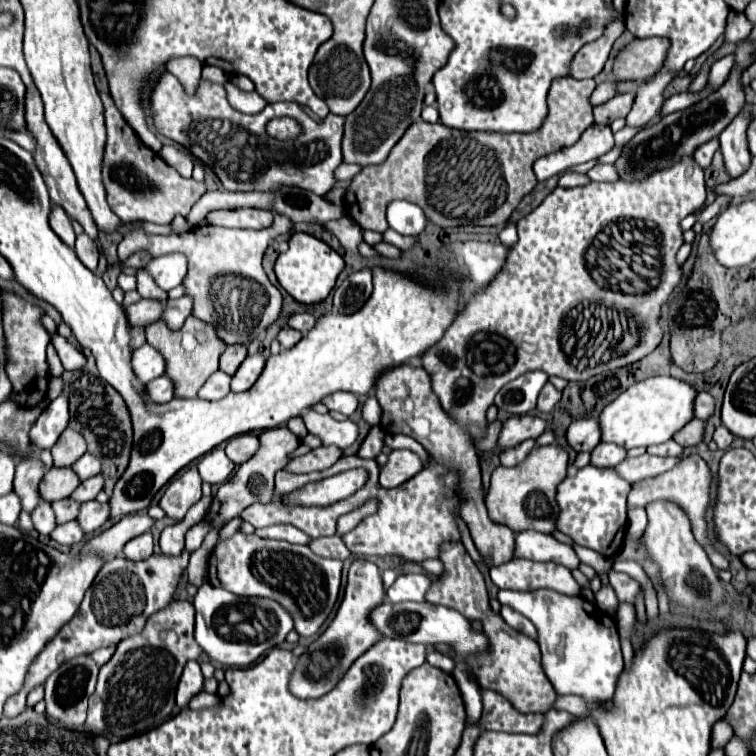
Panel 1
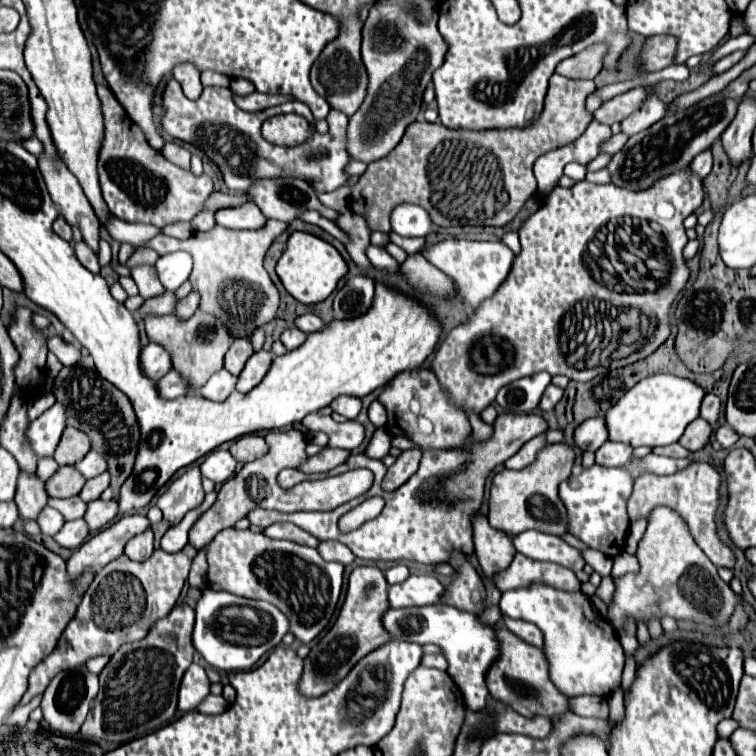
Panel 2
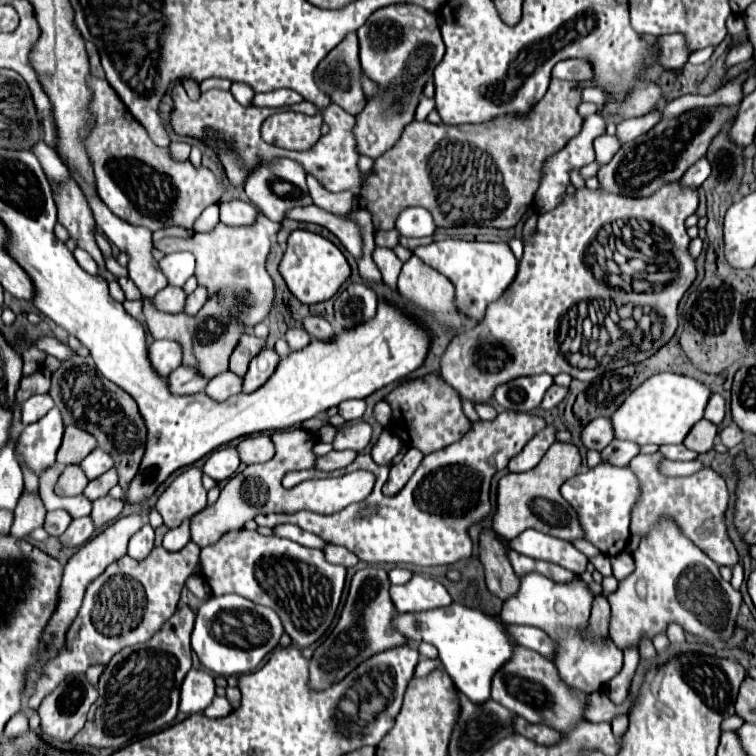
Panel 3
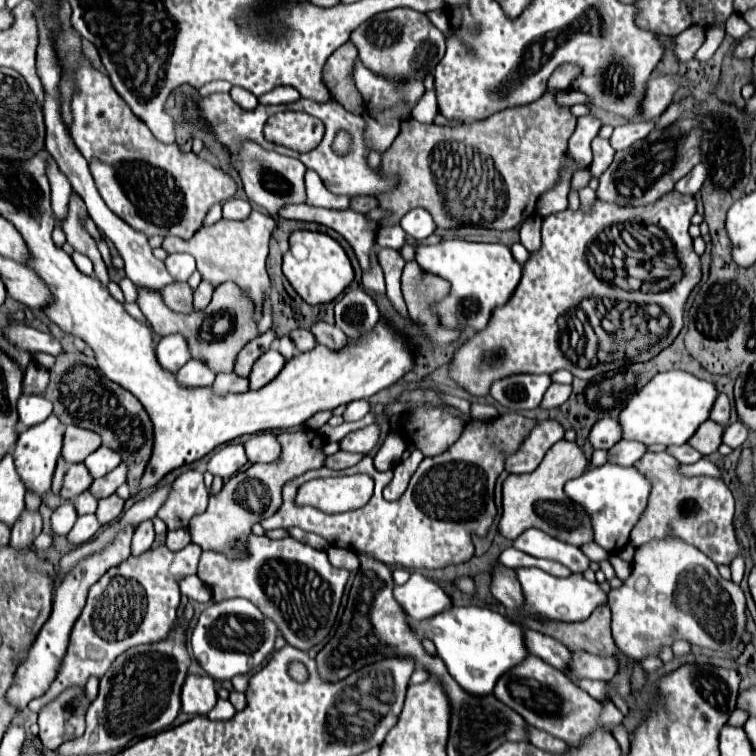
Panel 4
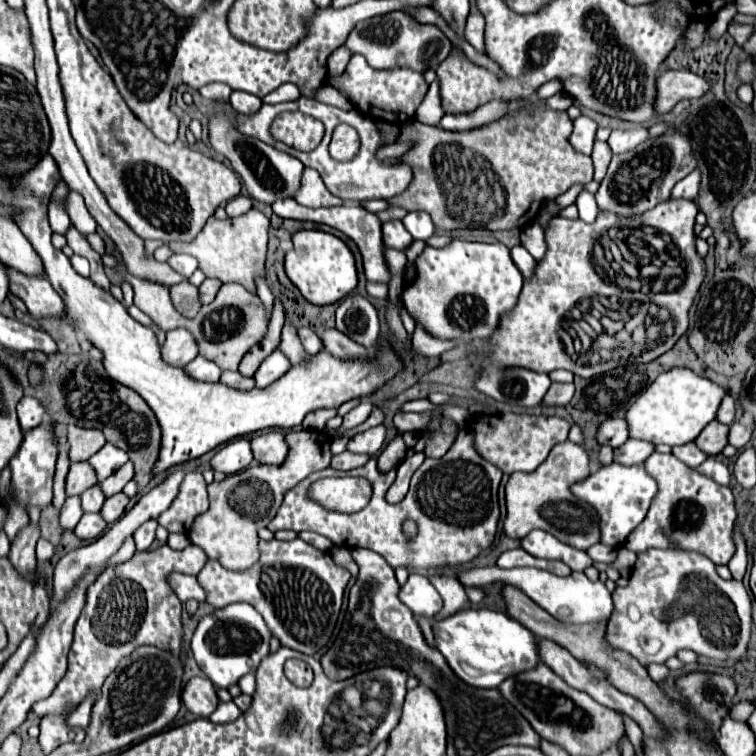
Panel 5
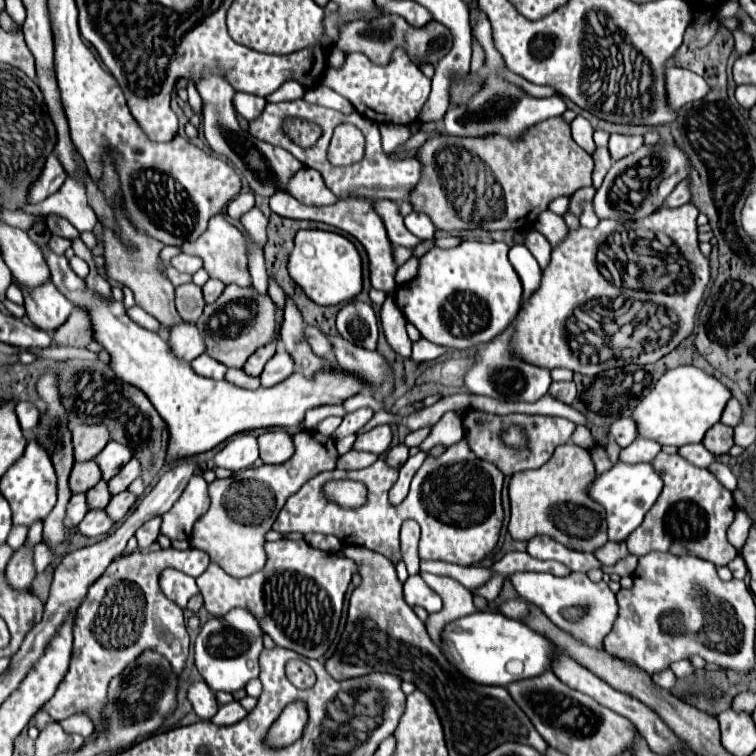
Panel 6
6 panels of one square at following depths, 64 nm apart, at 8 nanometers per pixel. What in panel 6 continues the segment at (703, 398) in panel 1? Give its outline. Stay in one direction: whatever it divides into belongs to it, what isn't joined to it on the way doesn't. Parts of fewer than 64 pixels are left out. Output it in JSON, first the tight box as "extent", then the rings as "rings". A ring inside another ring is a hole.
{"extent":[722,398,742,426],"rings":[[[732,398],[728,404],[726,404],[726,410],[724,410],[724,416],[722,416],[722,422],[728,424],[728,426],[738,426],[742,422],[742,406],[736,398]]]}

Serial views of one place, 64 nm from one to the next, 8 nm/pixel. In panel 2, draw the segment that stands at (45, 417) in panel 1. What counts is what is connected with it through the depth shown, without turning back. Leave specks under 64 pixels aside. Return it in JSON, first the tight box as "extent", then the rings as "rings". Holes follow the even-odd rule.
{"extent":[26,402,66,458],"rings":[[[58,402],[50,410],[46,410],[40,418],[30,422],[26,430],[26,440],[28,444],[32,442],[36,458],[50,458],[54,454],[64,428],[66,428],[64,408]]]}

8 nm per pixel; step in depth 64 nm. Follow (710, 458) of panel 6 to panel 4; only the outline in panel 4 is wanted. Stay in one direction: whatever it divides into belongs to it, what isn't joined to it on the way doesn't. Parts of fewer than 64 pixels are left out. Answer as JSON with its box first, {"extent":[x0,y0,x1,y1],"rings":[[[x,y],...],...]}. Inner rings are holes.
{"extent":[666,444,702,464],"rings":[[[684,444],[684,446],[668,446],[666,450],[668,454],[672,454],[680,464],[694,464],[702,458],[702,454],[698,450],[694,450],[690,444]]]}

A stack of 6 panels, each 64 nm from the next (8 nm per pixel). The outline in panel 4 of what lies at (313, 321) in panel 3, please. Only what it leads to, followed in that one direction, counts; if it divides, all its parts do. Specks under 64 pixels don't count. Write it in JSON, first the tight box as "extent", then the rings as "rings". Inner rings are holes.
{"extent":[312,322,350,350],"rings":[[[316,322],[312,326],[312,334],[316,336],[318,344],[324,344],[330,350],[342,350],[346,348],[346,344],[350,344],[350,338],[346,338],[346,334],[340,328],[330,326],[326,322]]]}

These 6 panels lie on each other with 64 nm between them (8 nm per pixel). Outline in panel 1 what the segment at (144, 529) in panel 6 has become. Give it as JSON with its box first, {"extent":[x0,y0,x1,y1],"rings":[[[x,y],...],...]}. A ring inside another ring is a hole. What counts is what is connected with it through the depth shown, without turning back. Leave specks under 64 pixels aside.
{"extent":[124,532,152,560],"rings":[[[144,532],[136,538],[132,538],[126,546],[124,546],[124,556],[128,560],[144,560],[152,556],[152,534]]]}

